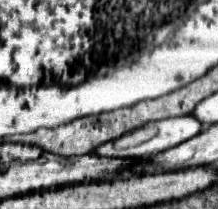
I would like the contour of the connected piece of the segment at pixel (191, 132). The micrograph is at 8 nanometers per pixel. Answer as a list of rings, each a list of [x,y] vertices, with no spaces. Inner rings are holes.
[[[194,116],[166,118],[166,120],[158,120],[154,126],[158,128],[156,136],[152,136],[150,140],[146,140],[138,146],[118,150],[112,146],[112,142],[106,142],[106,144],[100,144],[92,154],[114,156],[114,158],[136,158],[136,160],[150,158],[154,154],[160,154],[172,146],[182,144],[184,140],[190,140],[196,134],[200,134],[200,124],[198,124],[198,120],[194,120]]]

